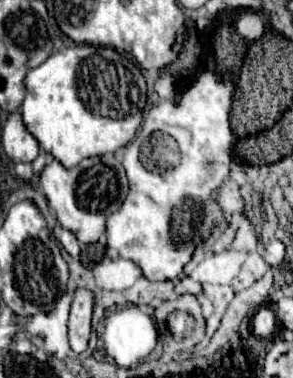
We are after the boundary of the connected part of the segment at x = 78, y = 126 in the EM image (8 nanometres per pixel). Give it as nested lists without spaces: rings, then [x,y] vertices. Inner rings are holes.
[[[77,44],[51,54],[43,64],[27,72],[25,88],[27,94],[21,106],[21,116],[27,130],[31,130],[45,152],[53,154],[67,168],[77,166],[83,158],[103,156],[127,146],[137,134],[147,98],[145,78],[133,60],[113,48],[91,44]]]

